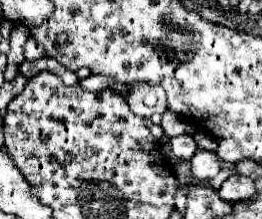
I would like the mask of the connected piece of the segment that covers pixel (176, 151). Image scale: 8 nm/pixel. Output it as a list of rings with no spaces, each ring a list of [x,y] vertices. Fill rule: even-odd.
[[[179,135],[179,137],[173,137],[171,139],[171,151],[177,159],[185,159],[189,161],[193,157],[193,153],[197,151],[197,145],[195,145],[195,139],[191,135]]]

